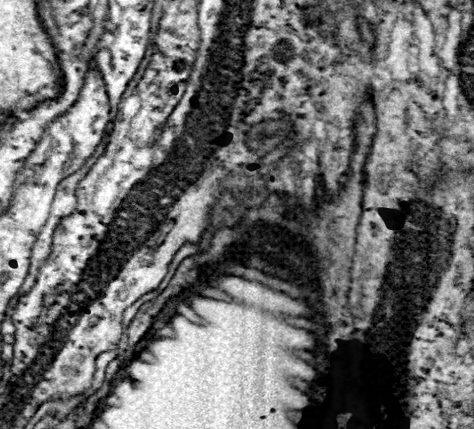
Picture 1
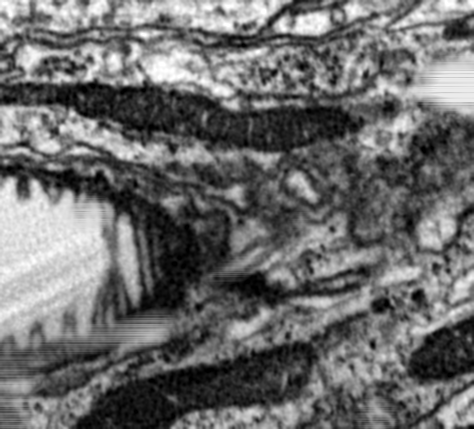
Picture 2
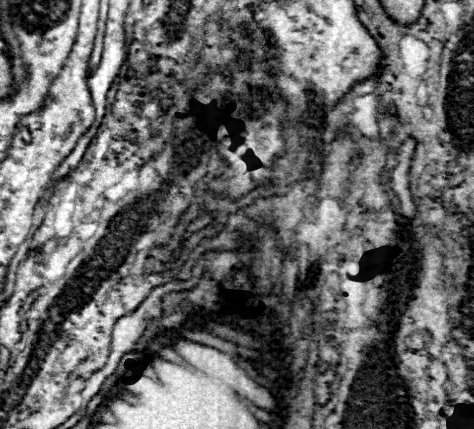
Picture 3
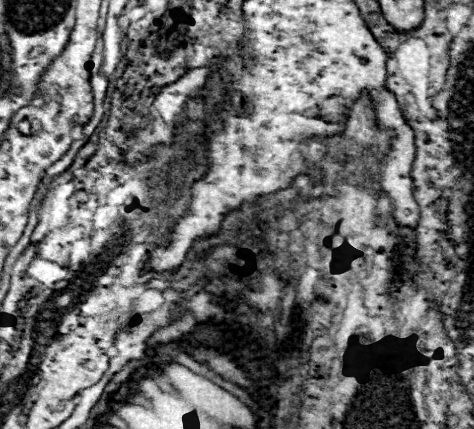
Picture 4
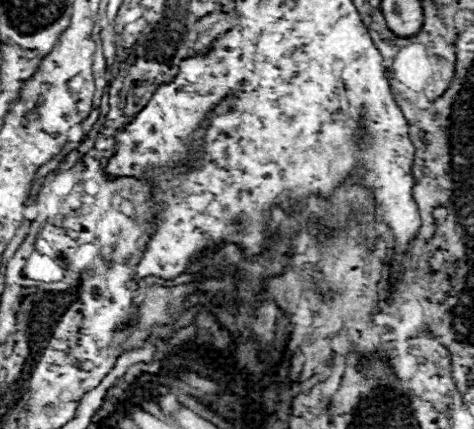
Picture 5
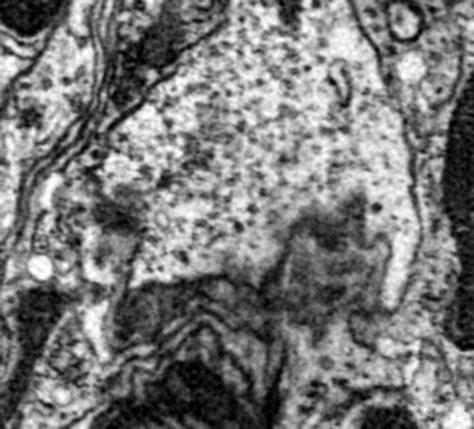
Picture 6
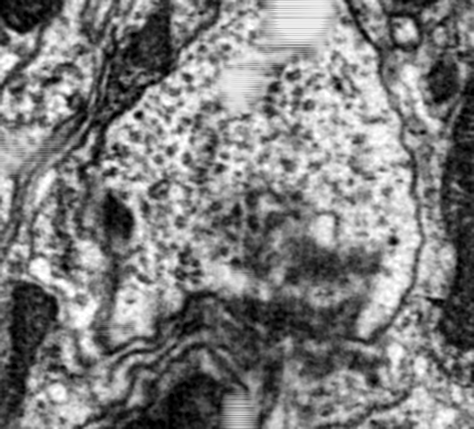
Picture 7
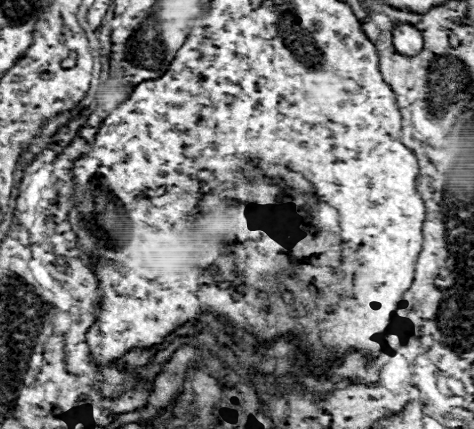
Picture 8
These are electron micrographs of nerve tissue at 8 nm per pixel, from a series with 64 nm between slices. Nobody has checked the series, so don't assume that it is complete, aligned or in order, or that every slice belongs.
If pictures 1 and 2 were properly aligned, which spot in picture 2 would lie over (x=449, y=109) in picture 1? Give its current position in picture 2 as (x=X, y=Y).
(x=409, y=336)

